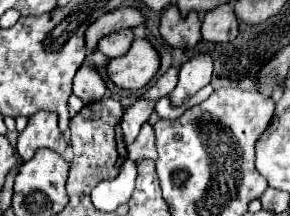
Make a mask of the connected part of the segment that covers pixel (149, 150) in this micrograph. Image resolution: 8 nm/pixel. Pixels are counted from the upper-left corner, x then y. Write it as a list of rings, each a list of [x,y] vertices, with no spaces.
[[[149,123],[143,125],[139,137],[133,141],[133,145],[127,147],[129,159],[131,161],[143,161],[143,159],[157,159],[157,149],[155,149],[155,133]]]

